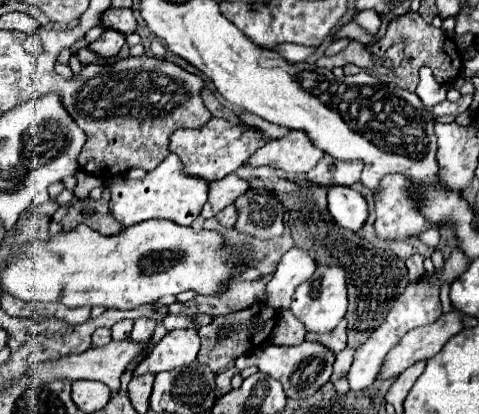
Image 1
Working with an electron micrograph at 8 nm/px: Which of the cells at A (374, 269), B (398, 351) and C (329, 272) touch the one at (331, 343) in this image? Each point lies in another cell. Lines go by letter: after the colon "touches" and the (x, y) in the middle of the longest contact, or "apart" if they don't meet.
A: touches (346, 332)
B: apart
C: touches (327, 332)

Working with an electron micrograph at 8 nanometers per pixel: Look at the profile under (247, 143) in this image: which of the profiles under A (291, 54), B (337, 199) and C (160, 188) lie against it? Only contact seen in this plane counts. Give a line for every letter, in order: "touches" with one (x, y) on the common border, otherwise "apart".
A: apart
B: apart
C: touches (186, 171)

